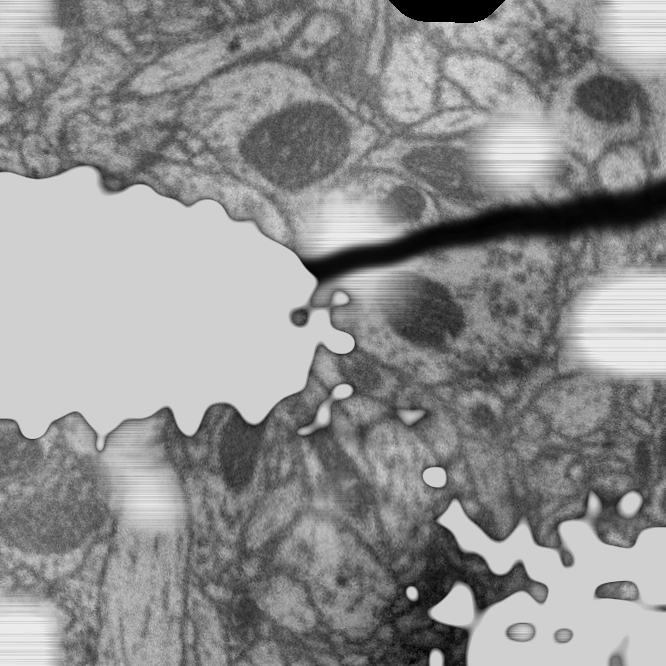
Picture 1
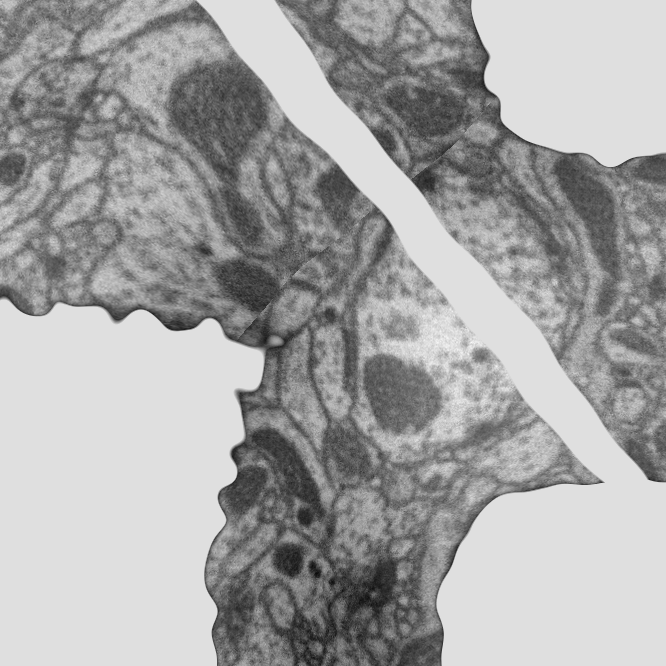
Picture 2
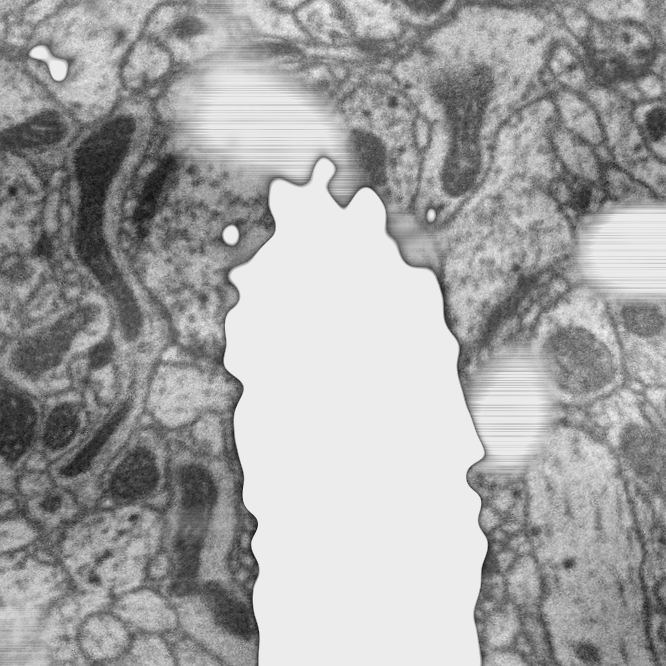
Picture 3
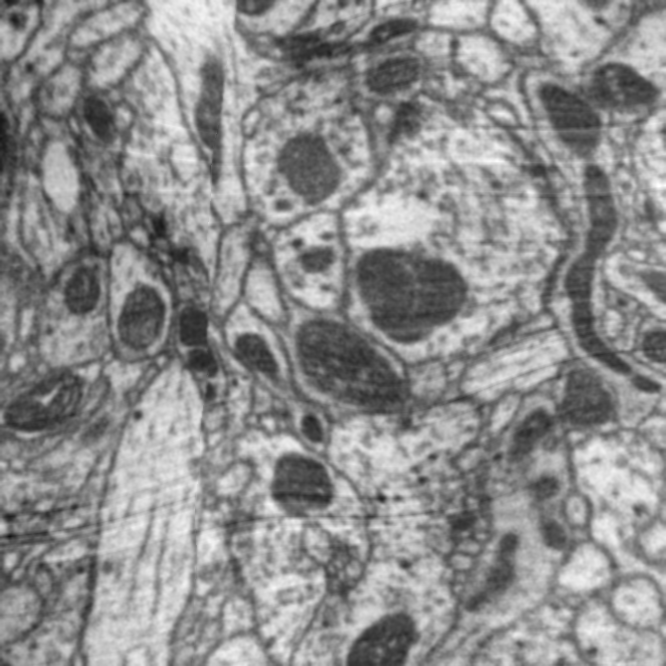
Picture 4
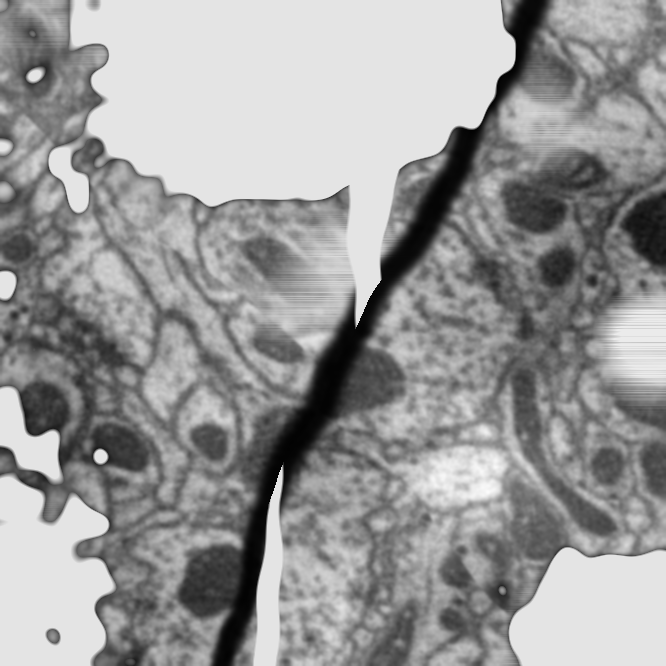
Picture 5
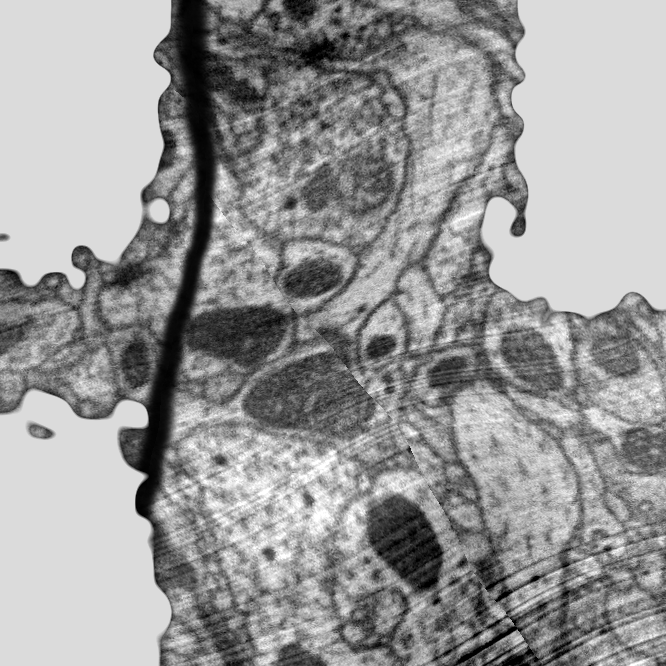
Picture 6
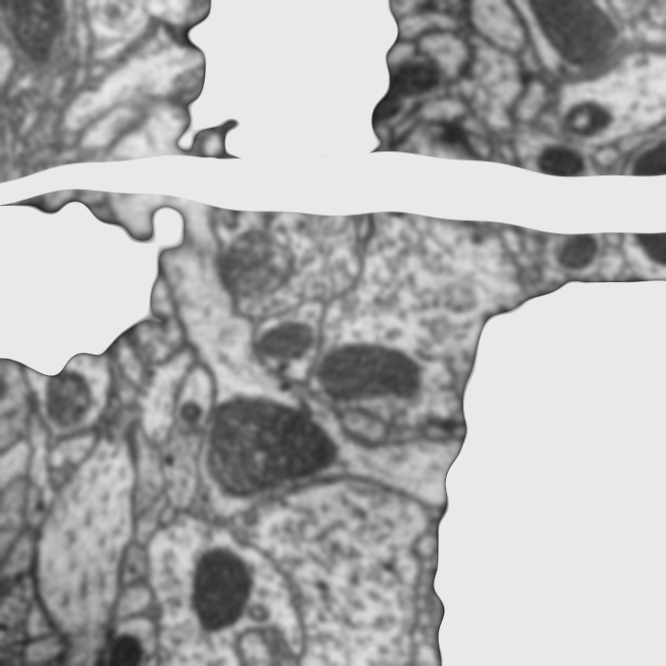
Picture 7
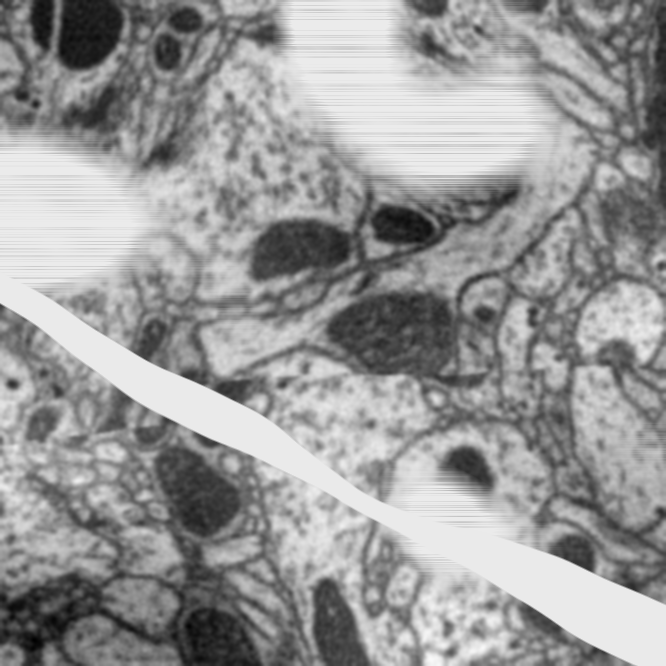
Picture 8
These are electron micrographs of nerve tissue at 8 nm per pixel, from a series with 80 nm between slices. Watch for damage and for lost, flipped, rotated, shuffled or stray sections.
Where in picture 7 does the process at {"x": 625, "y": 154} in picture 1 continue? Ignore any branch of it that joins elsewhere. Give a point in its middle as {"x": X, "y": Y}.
{"x": 492, "y": 16}

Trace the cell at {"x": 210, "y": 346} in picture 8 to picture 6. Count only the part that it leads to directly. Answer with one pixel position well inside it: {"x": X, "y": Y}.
{"x": 321, "y": 387}

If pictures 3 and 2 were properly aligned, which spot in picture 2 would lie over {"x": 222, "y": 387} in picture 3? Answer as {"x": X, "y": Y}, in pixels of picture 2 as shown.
{"x": 467, "y": 469}

